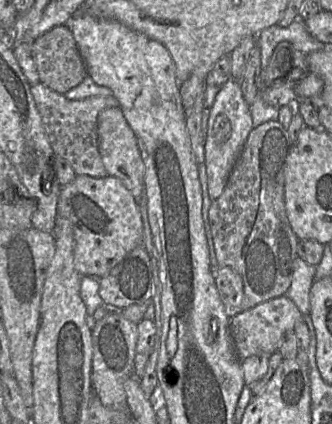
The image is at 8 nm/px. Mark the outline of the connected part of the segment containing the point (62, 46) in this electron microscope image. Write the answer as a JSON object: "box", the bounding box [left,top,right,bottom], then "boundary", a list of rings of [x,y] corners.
{"box":[32,25,87,94],"boundary":[[[68,25],[56,26],[32,42],[34,60],[40,83],[59,94],[78,86],[87,75],[85,63],[78,51]]]}

